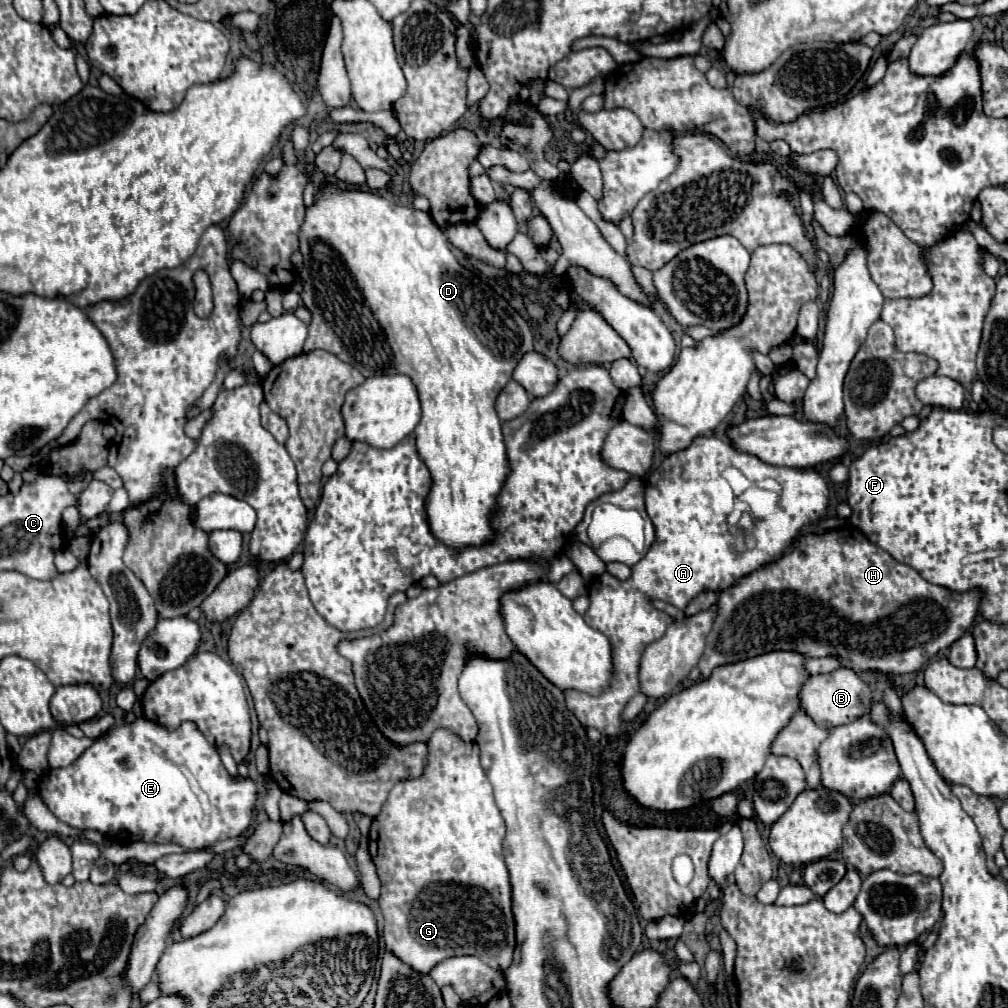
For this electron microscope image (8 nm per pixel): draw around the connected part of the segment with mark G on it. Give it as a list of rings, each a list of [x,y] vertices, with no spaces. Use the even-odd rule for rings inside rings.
[[[434,732],[432,740],[428,742],[428,752],[430,752],[430,762],[424,770],[424,774],[420,778],[412,778],[412,780],[404,780],[398,782],[386,804],[382,806],[382,812],[372,820],[370,826],[370,834],[368,834],[368,848],[370,848],[370,856],[376,864],[378,870],[378,878],[382,882],[382,896],[380,896],[380,908],[384,914],[384,940],[386,946],[406,964],[410,964],[412,968],[416,968],[416,972],[428,974],[432,970],[432,966],[436,966],[438,962],[442,962],[444,958],[450,956],[478,956],[478,958],[494,958],[492,962],[486,962],[490,966],[496,966],[498,970],[506,970],[512,964],[512,956],[514,956],[514,948],[516,948],[516,930],[514,930],[514,914],[512,914],[512,886],[510,886],[510,874],[504,862],[504,854],[502,854],[502,842],[506,836],[506,824],[504,818],[494,802],[494,794],[492,794],[492,786],[488,782],[488,776],[484,772],[484,768],[480,766],[480,752],[478,746],[474,742],[462,742],[456,740],[456,736],[452,736],[452,732]]]

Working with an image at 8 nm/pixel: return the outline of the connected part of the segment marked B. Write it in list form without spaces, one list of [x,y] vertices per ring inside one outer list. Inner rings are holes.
[[[838,668],[828,674],[810,676],[800,688],[800,710],[806,712],[820,728],[836,728],[840,724],[848,724],[862,714],[868,714],[872,704],[870,688],[856,676],[856,672],[848,668]]]

